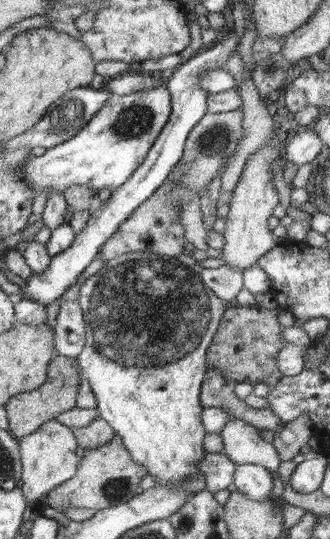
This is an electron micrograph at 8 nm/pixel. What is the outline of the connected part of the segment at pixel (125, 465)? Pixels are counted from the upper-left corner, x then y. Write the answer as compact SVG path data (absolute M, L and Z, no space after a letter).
M114 435L108 443L96 449L86 449L78 464L76 474L52 489L44 498L46 507L64 512L64 507L82 507L90 510L104 510L115 504L126 502L140 494L140 482L146 476L146 468L132 459L132 454L125 448L122 437Z

